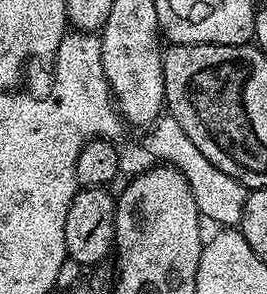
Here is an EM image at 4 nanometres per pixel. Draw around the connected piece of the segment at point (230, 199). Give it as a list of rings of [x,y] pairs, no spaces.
[[[161,115],[147,126],[146,132],[145,151],[156,157],[152,159],[157,162],[170,164],[175,169],[180,169],[182,175],[186,175],[186,183],[190,183],[190,191],[194,191],[194,203],[198,203],[198,211],[205,222],[213,221],[216,227],[228,227],[240,222],[249,190],[238,183],[238,179],[230,179],[226,171],[218,171],[218,167],[214,167],[214,163],[210,163],[210,159],[206,159],[206,155],[202,155],[194,143],[190,143],[190,138],[186,136],[186,131],[182,131],[178,119],[171,115]]]

